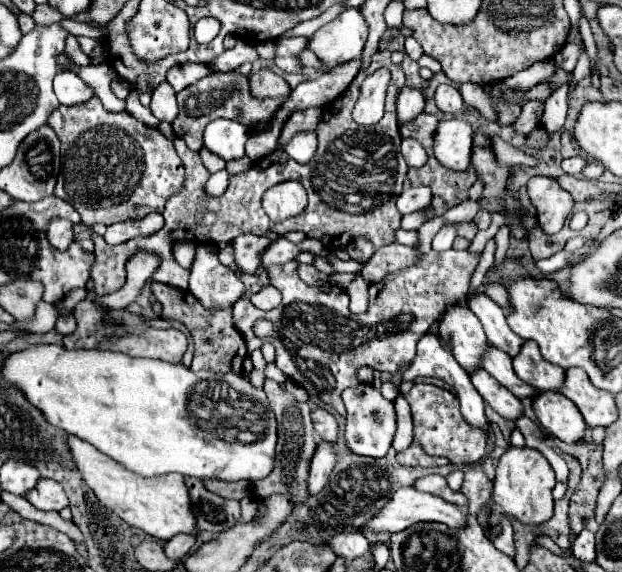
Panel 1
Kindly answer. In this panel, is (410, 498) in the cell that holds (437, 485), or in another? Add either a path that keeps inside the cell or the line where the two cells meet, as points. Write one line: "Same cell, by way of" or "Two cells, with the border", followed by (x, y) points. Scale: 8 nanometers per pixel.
Two cells, with the border (414, 487), (421, 492), (440, 496), (443, 500), (452, 502), (457, 506), (466, 506)

